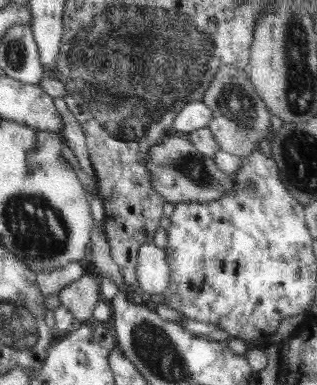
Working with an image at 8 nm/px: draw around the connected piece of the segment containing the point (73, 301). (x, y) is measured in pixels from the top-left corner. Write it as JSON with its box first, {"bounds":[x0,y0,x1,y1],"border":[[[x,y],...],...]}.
{"bounds":[58,276,101,322],"border":[[[82,276],[58,294],[60,305],[66,307],[76,322],[92,320],[92,313],[101,300],[98,276]]]}

